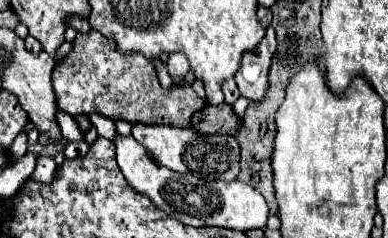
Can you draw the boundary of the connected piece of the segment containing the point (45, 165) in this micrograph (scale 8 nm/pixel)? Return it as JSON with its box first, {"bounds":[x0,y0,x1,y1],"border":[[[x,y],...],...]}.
{"bounds":[30,157,56,185],"border":[[[42,157],[42,159],[38,159],[36,169],[34,169],[34,173],[32,173],[30,179],[34,179],[34,181],[42,181],[42,183],[50,185],[50,183],[54,181],[54,177],[56,177],[56,163],[54,163],[54,159],[50,159],[50,157]]]}

